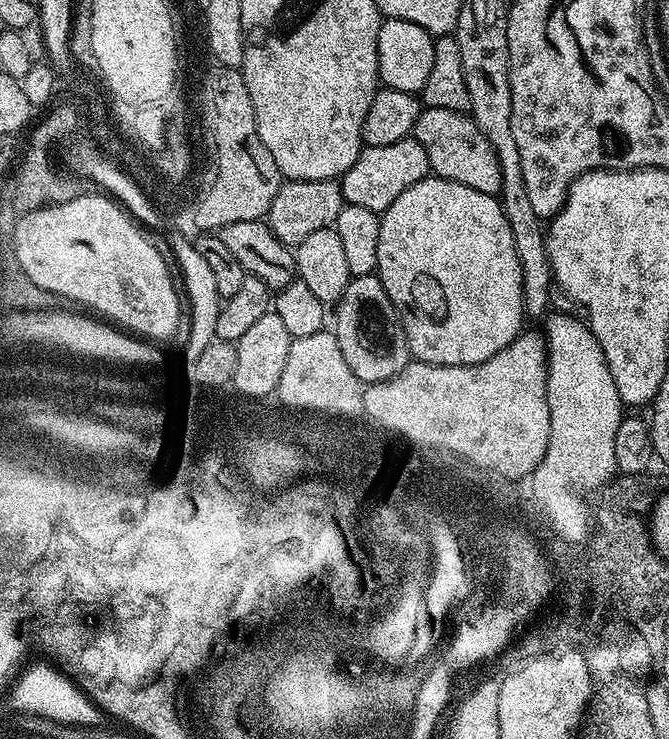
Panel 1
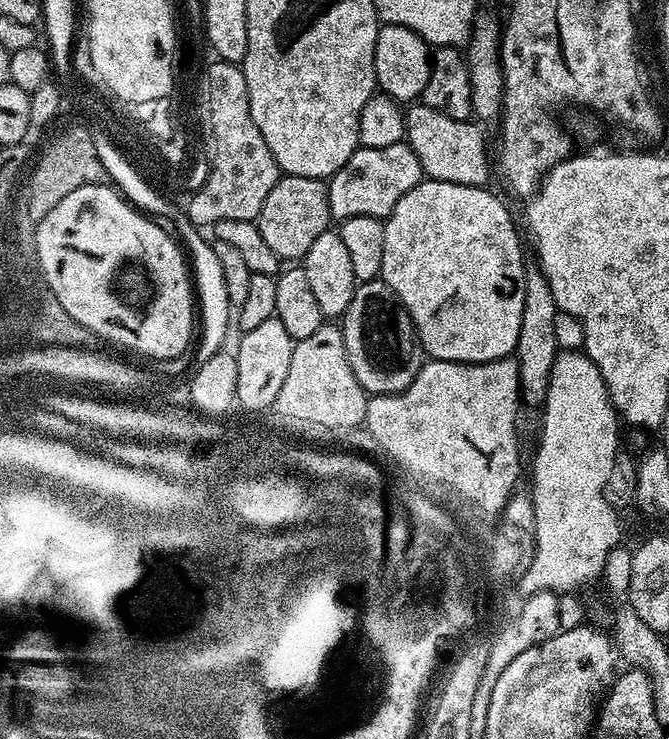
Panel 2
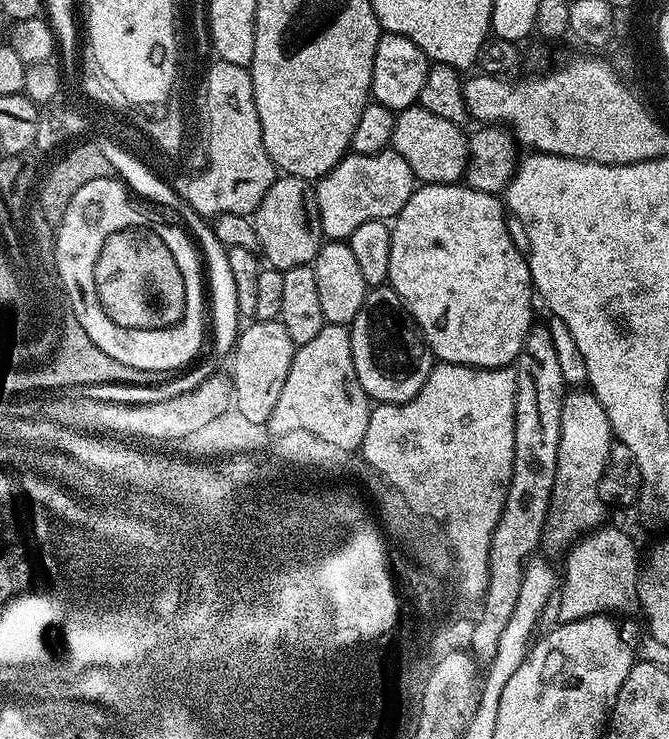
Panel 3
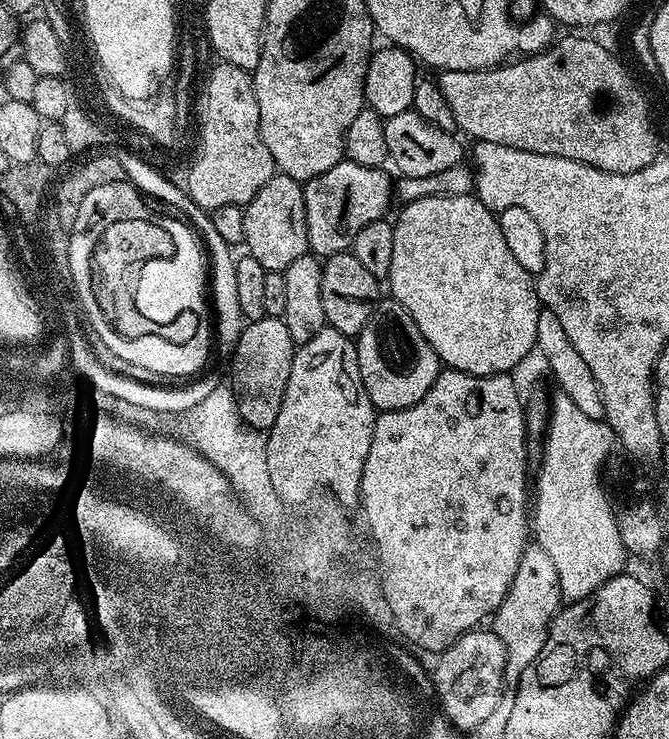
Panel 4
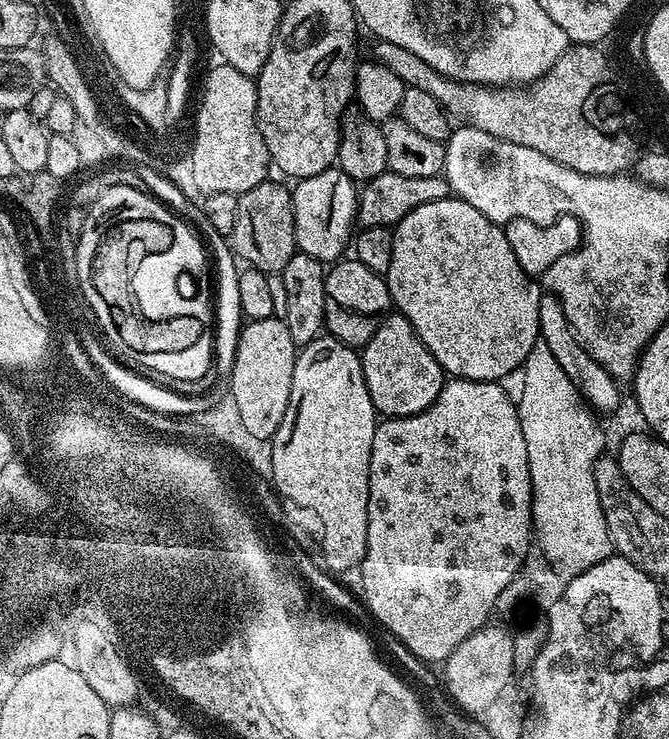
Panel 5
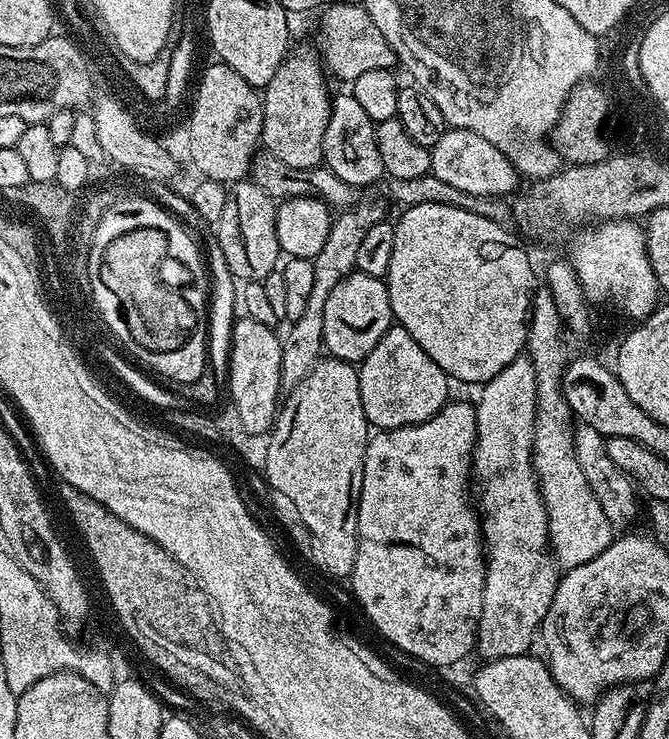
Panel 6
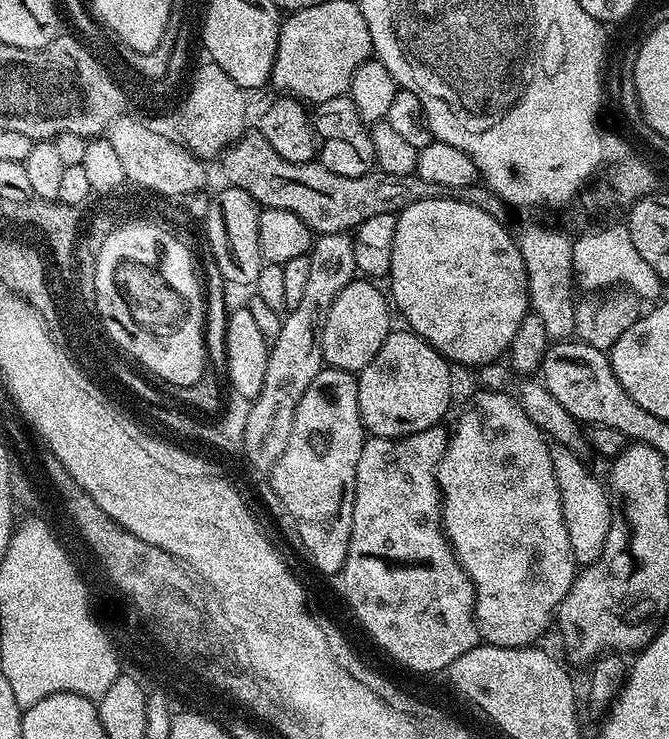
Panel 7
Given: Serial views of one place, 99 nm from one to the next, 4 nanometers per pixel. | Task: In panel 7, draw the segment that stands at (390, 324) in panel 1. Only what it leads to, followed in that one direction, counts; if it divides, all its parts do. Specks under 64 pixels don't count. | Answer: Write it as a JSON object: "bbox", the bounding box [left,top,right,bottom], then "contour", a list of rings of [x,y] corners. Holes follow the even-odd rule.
{"bbox":[358,330,452,440],"contour":[[[393,330],[382,342],[382,350],[374,354],[374,362],[358,374],[358,406],[365,433],[383,436],[385,440],[397,440],[400,436],[418,434],[427,428],[437,427],[452,404],[452,372],[449,361],[434,346],[430,346],[411,330]]]}

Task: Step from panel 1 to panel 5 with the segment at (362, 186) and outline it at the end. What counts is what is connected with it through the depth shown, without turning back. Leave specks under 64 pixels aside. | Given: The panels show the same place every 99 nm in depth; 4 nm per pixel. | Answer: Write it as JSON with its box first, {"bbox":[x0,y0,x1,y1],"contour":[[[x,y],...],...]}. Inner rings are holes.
{"bbox":[291,166,357,262],"contour":[[[339,166],[322,170],[322,174],[314,174],[305,180],[296,180],[291,189],[292,209],[294,210],[294,238],[299,251],[310,254],[310,258],[318,258],[325,262],[335,262],[345,255],[344,247],[349,247],[354,236],[354,225],[357,223],[357,181],[352,180]]]}

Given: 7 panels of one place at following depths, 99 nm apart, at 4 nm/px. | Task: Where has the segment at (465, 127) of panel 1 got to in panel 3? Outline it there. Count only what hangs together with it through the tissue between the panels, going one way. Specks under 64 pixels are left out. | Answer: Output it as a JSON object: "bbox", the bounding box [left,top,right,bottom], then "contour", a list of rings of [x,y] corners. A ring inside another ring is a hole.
{"bbox":[391,103,469,184],"contour":[[[414,103],[409,108],[404,108],[396,113],[394,134],[392,135],[391,151],[402,158],[406,158],[412,173],[417,181],[425,184],[454,184],[464,179],[464,172],[468,169],[468,142],[469,137],[464,136],[465,129],[454,122],[446,122],[446,118],[438,118],[438,114],[430,114],[430,110],[421,108],[419,103]]]}

